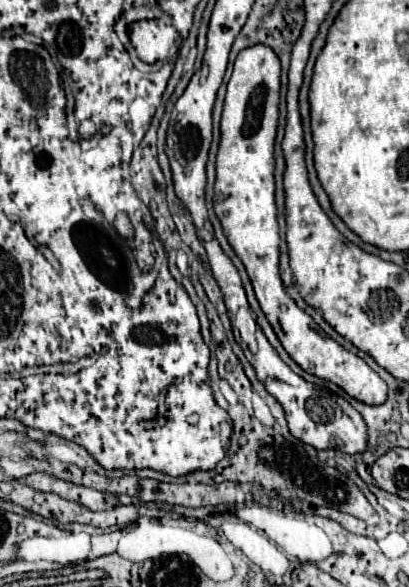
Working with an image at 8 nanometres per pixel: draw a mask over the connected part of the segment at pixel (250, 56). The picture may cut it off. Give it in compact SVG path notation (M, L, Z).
M253 45L237 55L233 75L227 83L227 97L221 117L213 207L229 245L247 269L267 321L271 323L289 357L303 371L339 385L353 399L365 405L381 405L387 401L385 381L361 357L349 353L337 341L319 331L315 321L285 293L279 277L279 225L273 181L273 143L279 117L279 75L279 59L269 47Z

